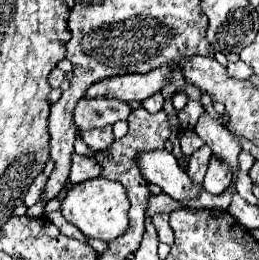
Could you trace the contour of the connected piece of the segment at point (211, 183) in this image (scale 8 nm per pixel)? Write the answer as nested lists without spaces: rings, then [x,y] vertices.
[[[212,158],[202,184],[204,190],[208,190],[210,194],[222,194],[230,184],[232,184],[230,166],[226,166],[226,162],[218,162],[218,158]]]

